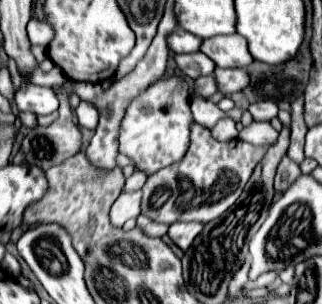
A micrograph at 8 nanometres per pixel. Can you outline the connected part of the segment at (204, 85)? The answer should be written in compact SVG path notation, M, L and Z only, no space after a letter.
M201 76L195 81L193 94L198 93L204 98L214 95L218 91L214 76Z

